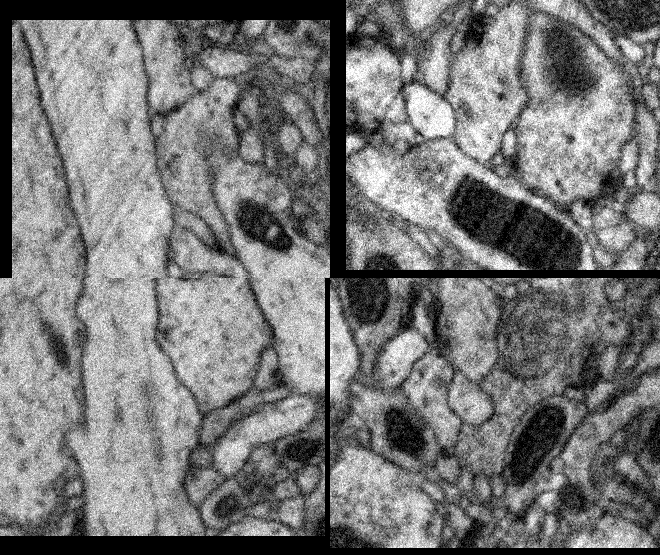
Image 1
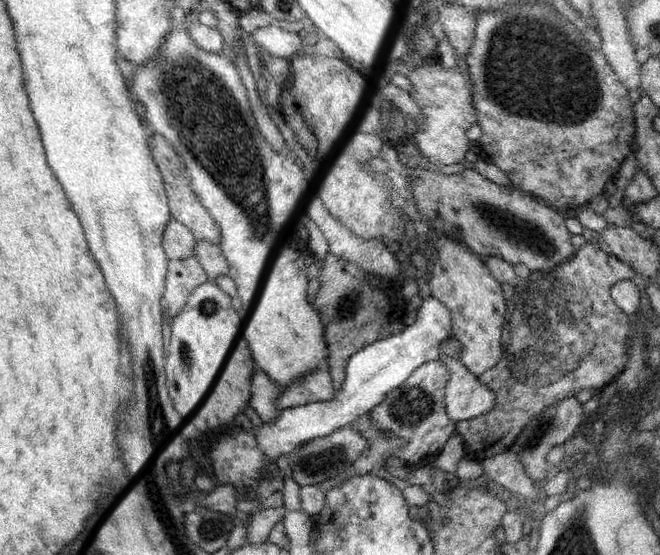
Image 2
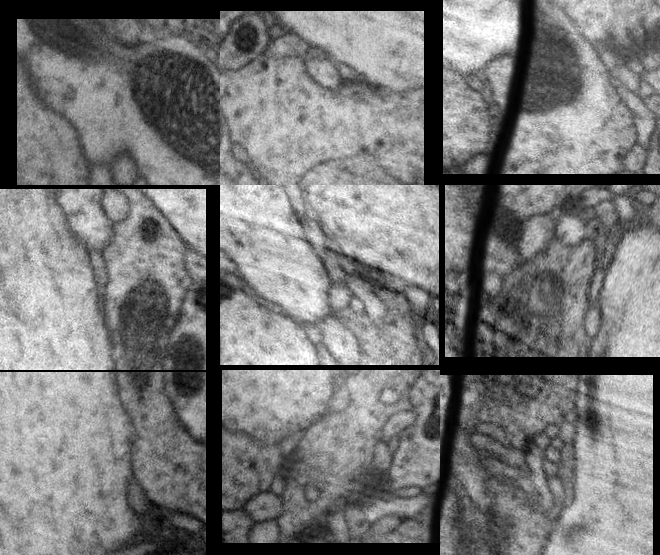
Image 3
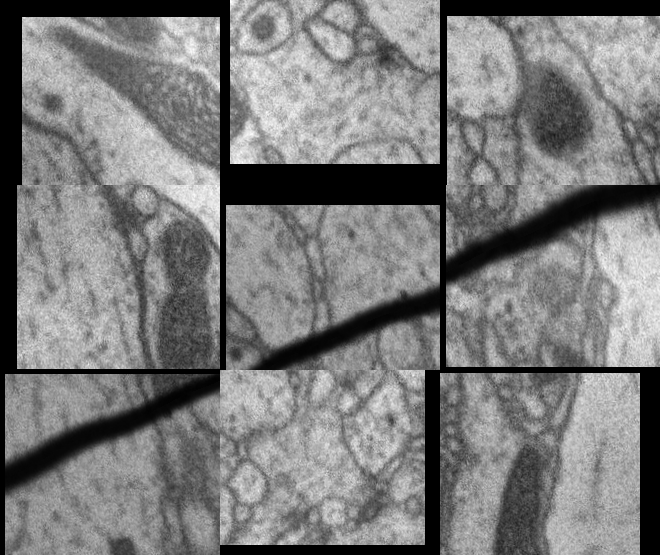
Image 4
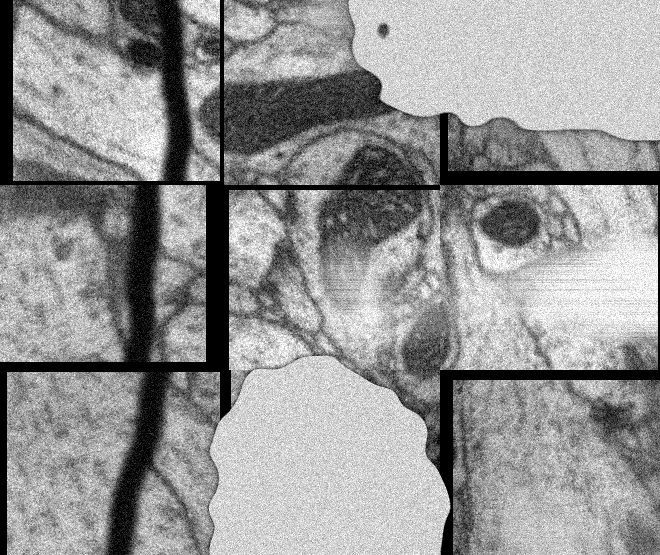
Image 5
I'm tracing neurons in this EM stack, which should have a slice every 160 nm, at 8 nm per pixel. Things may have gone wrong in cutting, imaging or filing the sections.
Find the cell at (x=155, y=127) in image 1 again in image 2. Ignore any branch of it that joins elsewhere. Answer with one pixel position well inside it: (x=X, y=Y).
(x=187, y=210)

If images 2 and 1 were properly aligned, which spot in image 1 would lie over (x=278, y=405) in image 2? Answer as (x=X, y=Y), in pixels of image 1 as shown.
(x=297, y=389)

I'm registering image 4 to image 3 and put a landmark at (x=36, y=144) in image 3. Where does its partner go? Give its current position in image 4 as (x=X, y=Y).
(x=43, y=148)

